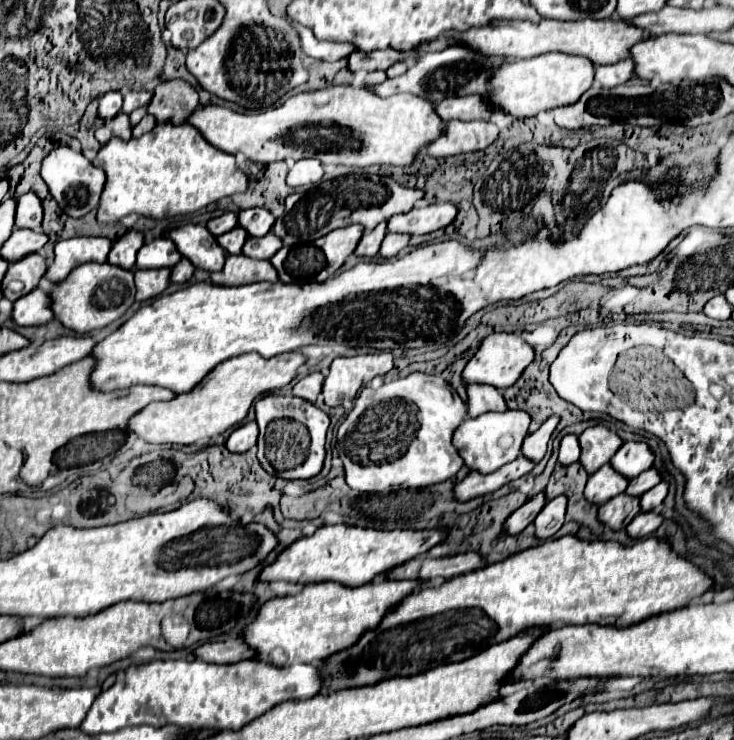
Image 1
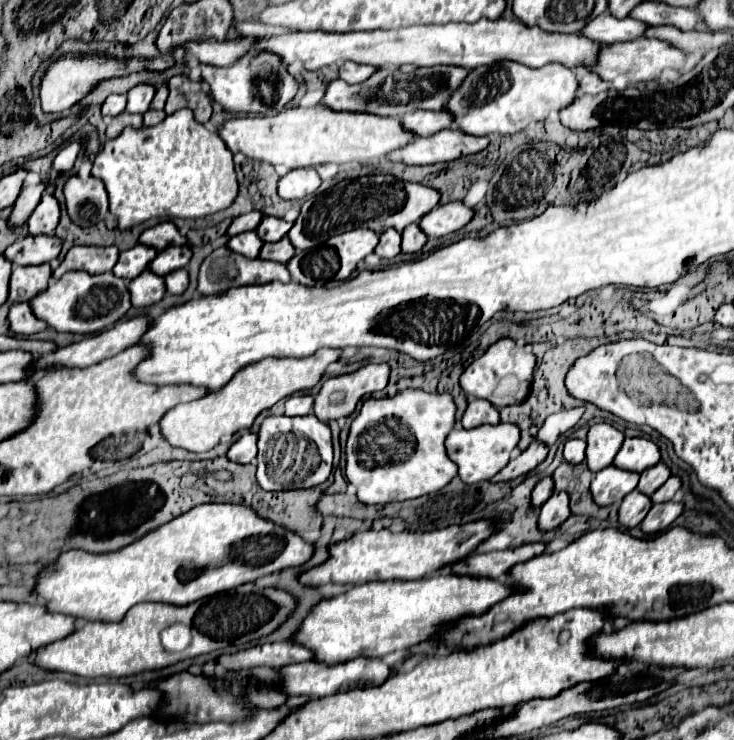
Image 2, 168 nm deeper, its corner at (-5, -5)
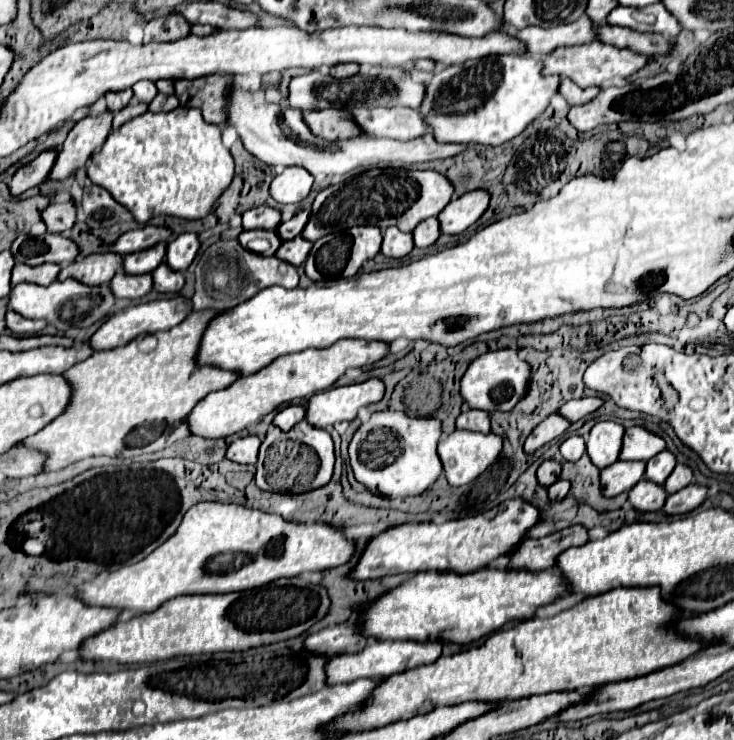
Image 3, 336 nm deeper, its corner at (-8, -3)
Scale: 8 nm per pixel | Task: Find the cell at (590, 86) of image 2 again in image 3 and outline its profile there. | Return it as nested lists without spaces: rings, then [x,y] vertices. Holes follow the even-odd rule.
[[[563,78],[559,82],[559,94],[565,96],[567,104],[569,106],[575,106],[575,104],[585,104],[589,102],[599,90],[597,88],[579,88],[577,84],[573,84],[569,78]]]

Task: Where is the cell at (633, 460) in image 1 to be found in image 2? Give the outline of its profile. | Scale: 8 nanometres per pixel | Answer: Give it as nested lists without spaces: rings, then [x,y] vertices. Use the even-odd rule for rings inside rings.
[[[626,438],[614,458],[614,466],[628,472],[644,472],[656,462],[660,462],[660,450],[646,438]]]

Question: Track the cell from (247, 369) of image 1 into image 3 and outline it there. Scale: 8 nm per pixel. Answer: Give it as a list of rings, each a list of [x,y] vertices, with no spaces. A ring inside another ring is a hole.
[[[339,340],[329,348],[311,348],[297,354],[287,354],[265,366],[263,370],[241,376],[237,382],[233,382],[229,388],[211,392],[205,396],[191,412],[189,426],[191,432],[203,438],[223,438],[235,432],[241,432],[249,424],[253,424],[257,418],[267,416],[269,412],[277,410],[281,404],[287,404],[295,398],[303,398],[309,394],[323,392],[331,388],[349,368],[359,368],[367,364],[375,364],[385,358],[389,352],[387,342],[379,340]]]

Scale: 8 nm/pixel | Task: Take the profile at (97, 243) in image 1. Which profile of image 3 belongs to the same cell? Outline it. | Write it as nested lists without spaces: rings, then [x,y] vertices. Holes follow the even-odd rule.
[[[91,254],[83,260],[75,260],[69,266],[65,266],[59,272],[59,280],[67,280],[67,278],[75,278],[77,282],[83,282],[87,286],[103,286],[109,284],[111,278],[117,274],[117,270],[121,268],[123,258],[119,254]]]

